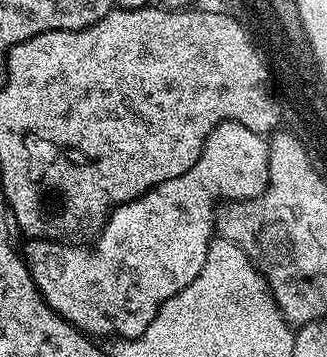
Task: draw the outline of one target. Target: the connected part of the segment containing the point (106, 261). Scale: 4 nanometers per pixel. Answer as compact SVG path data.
M225 121L209 133L201 149L201 157L181 177L173 177L152 191L138 195L133 201L123 203L108 214L102 224L103 236L96 241L95 247L70 247L63 241L46 243L46 238L39 237L27 247L25 262L35 282L36 289L47 305L64 319L66 323L86 333L88 336L115 335L116 340L126 341L141 337L153 317L205 265L207 250L213 238L213 224L217 202L215 199L235 201L262 195L267 187L267 174L271 151L266 138L252 131L242 131L237 121Z

